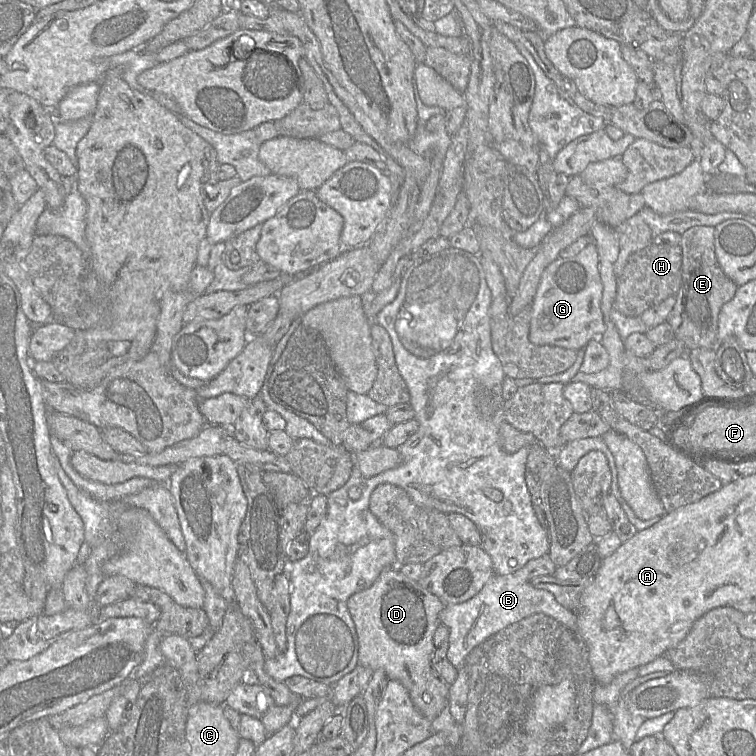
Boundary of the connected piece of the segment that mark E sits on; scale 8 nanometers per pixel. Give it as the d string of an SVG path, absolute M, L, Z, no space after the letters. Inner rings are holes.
M694 226L681 234L682 283L676 293L676 302L667 317L674 338L682 341L686 352L695 348L717 347L718 318L722 306L730 301L738 286L719 266L714 250L713 226Z

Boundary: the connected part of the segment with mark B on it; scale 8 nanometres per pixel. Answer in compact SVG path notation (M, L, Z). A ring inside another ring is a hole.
M494 574L477 595L463 603L445 605L440 612L440 623L449 629L447 659L459 668L464 665L471 651L484 641L510 625L538 613L554 618L577 634L577 612L559 604L551 592L537 589L530 582L519 580L513 574Z

